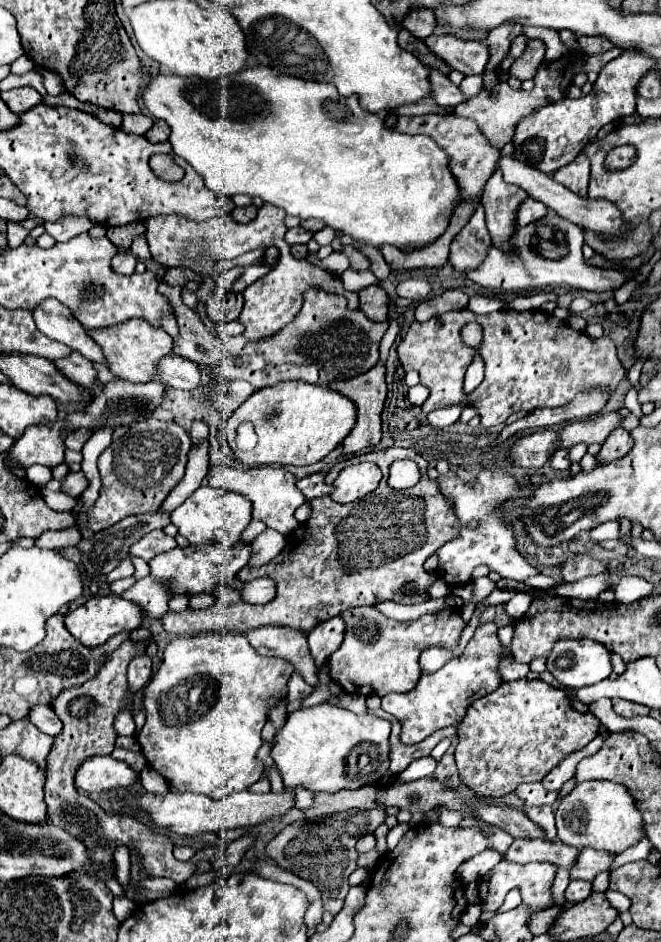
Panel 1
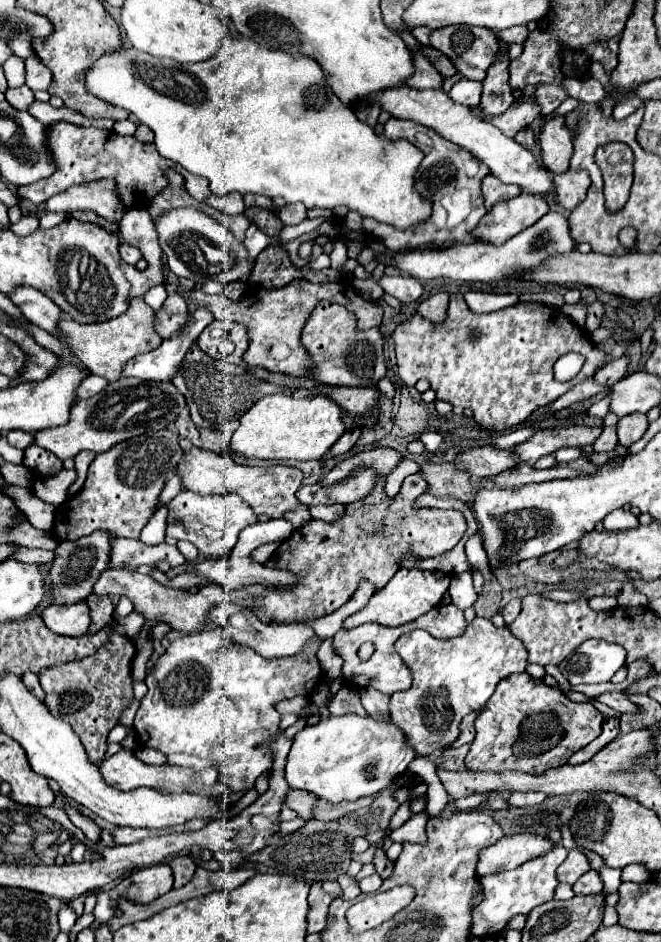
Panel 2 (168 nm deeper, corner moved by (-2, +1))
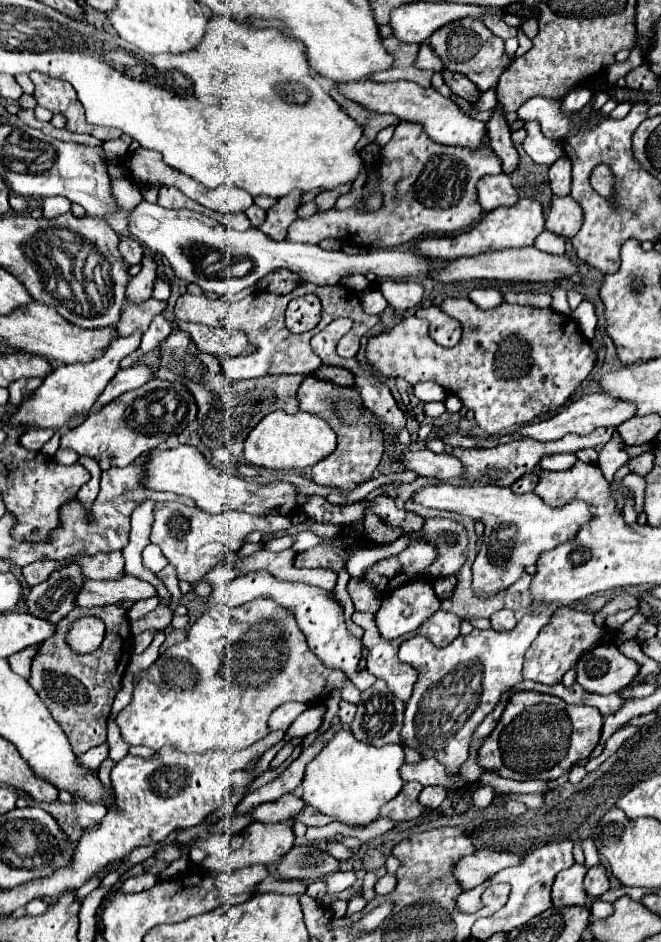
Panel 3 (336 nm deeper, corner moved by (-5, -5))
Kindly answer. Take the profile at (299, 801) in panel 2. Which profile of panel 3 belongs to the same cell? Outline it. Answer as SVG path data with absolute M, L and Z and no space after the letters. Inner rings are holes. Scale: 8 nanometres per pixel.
M284 794L274 802L264 802L250 810L254 820L260 822L292 822L292 818L304 810L304 800L296 794Z

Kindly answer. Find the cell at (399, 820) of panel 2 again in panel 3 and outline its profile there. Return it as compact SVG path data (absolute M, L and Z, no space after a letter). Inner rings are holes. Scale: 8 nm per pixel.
M386 874L380 878L375 885L375 892L378 895L385 895L392 892L397 884L395 875Z

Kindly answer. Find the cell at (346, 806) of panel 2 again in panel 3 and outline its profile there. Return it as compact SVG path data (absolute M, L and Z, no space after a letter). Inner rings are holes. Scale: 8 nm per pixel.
M306 806L306 810L302 810L302 814L298 814L294 820L304 822L306 826L326 826L326 824L334 822L334 818L320 814L320 812L318 812L318 810L314 810L312 806Z

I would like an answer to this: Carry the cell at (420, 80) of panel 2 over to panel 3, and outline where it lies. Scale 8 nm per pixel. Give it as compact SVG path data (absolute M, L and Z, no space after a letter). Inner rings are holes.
M384 38L384 46L386 50L394 56L394 66L386 72L378 72L372 74L370 80L374 82L398 82L398 80L410 80L420 84L422 88L430 88L432 86L432 70L418 70L414 68L414 58L418 52L418 44L404 44L398 38Z

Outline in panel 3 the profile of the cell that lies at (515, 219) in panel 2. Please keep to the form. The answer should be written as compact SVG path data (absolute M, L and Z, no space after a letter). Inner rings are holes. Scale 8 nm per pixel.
M520 198L520 202L516 202L510 208L498 208L492 212L486 212L482 216L482 220L452 238L424 238L418 244L418 254L434 258L434 260L456 260L460 256L478 256L478 254L486 254L490 250L506 250L506 248L524 248L524 246L532 246L534 238L544 230L544 212L540 202L532 200L532 198Z

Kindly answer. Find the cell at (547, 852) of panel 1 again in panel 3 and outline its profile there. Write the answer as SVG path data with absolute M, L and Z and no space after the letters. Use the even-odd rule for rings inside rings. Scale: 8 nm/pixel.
M482 848L470 856L462 856L456 864L456 878L464 890L470 890L500 870L508 866L518 866L522 862L522 854L514 852L498 852L492 848Z

